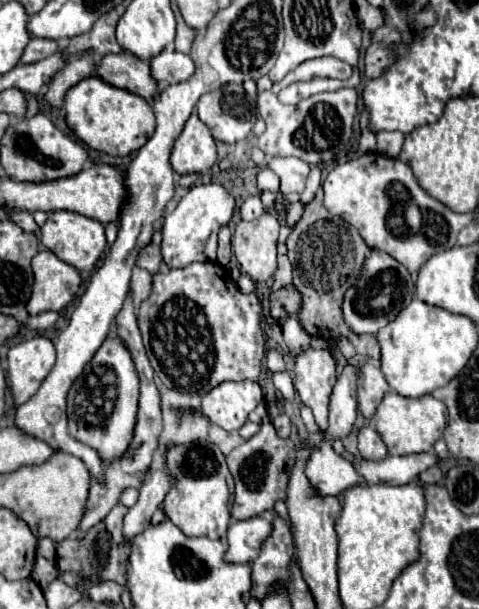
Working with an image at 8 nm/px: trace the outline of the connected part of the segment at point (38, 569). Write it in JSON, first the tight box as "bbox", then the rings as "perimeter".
{"bbox":[32,558,58,588],"perimeter":[[[38,558],[32,570],[32,580],[36,580],[36,584],[40,588],[46,588],[52,580],[58,578],[58,568],[54,562],[46,560],[46,558]]]}

